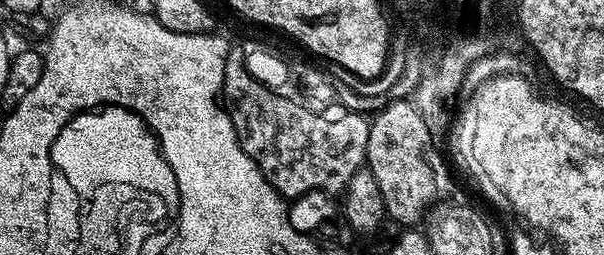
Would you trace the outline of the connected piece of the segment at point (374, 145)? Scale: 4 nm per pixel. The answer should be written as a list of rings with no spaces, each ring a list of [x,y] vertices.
[[[394,98],[372,116],[365,162],[367,170],[375,173],[375,181],[382,190],[386,216],[390,220],[395,219],[405,227],[415,225],[448,193],[451,187],[449,167],[437,152],[437,147],[426,122],[408,98]]]

